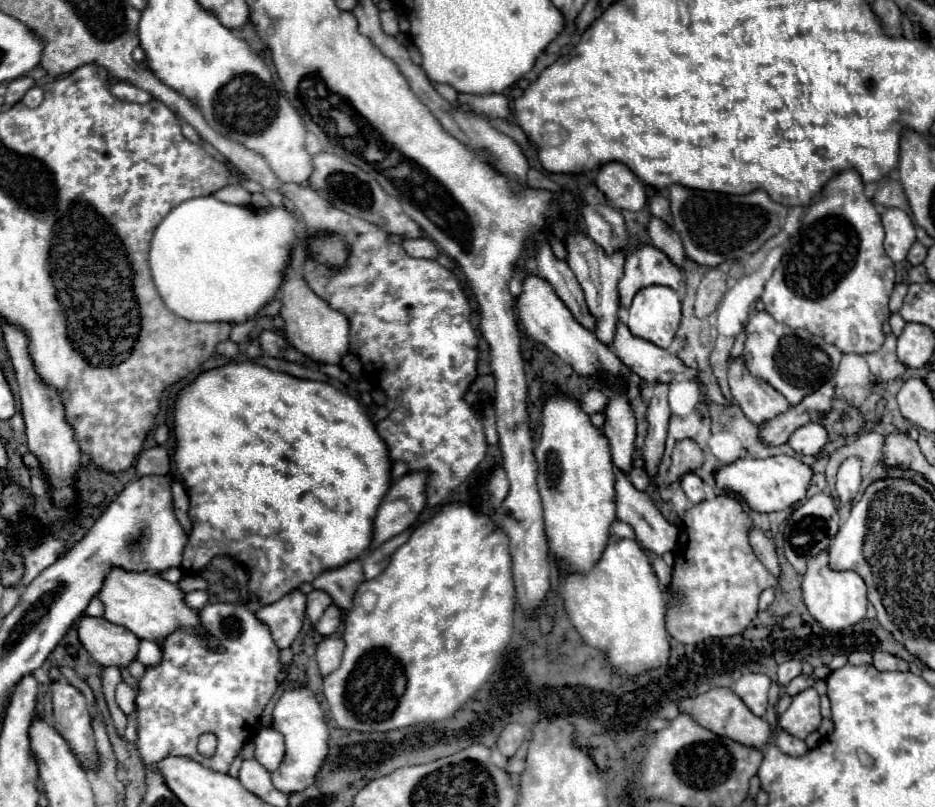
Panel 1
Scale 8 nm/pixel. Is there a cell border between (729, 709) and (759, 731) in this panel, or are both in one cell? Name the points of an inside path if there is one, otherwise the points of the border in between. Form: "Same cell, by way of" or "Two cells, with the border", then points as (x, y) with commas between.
Same cell, by way of (738, 704)

